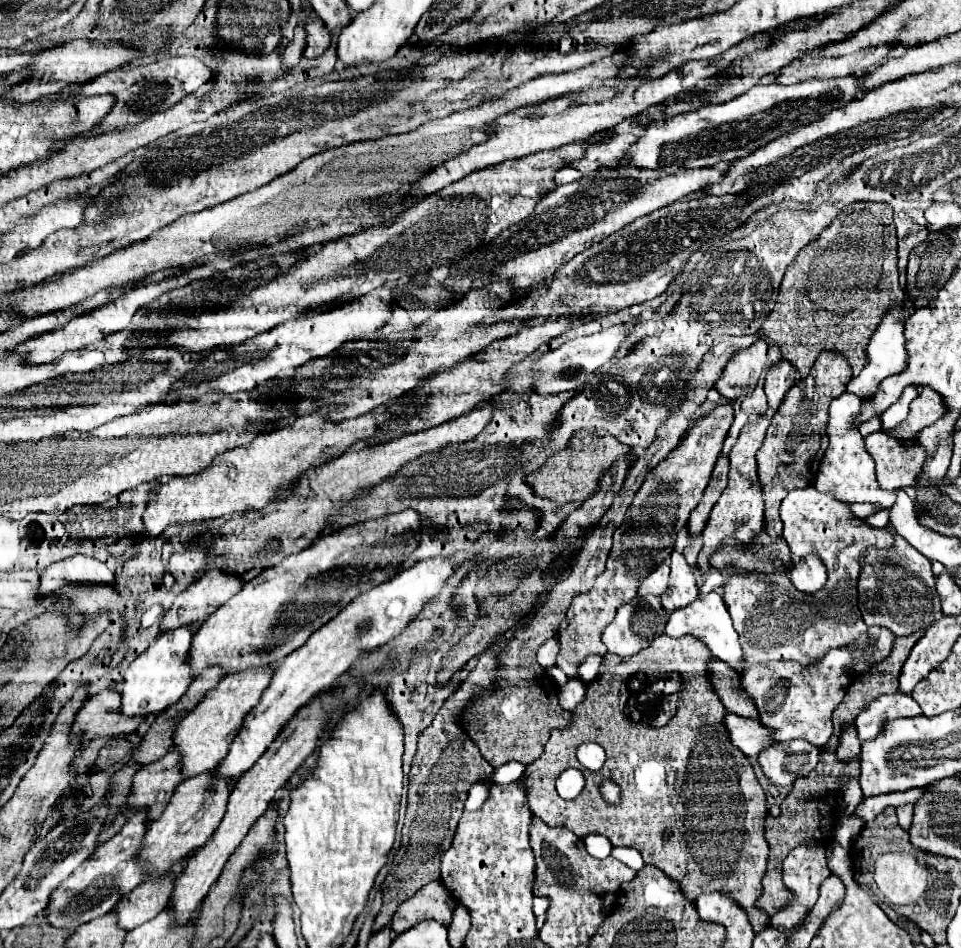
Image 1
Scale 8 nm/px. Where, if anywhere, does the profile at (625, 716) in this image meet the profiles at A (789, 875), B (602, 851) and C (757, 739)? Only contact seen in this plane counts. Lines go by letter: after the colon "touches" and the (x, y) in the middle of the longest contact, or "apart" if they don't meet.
A: touches (782, 877)
B: touches (601, 835)
C: touches (729, 738)

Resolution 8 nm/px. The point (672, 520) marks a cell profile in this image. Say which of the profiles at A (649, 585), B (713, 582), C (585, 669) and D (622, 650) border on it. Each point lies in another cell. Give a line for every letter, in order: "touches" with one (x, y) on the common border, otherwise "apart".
A: touches (648, 574)
B: apart
C: touches (584, 659)
D: touches (612, 620)

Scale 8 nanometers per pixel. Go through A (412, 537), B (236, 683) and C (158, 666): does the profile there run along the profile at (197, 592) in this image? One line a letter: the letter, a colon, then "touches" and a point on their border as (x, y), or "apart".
A: touches (220, 606)
B: apart
C: touches (179, 628)

